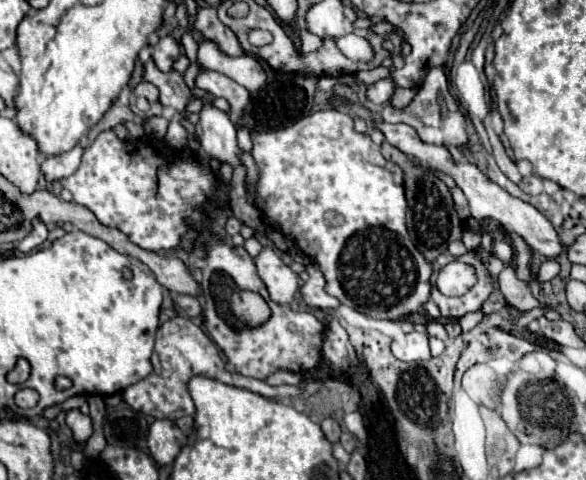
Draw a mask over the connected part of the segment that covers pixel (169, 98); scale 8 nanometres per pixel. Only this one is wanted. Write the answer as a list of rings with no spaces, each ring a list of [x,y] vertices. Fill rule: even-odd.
[[[145,62],[143,80],[155,84],[159,88],[159,94],[161,94],[161,104],[163,106],[173,106],[177,112],[183,112],[185,106],[193,98],[189,86],[185,84],[183,76],[177,70],[161,72],[153,62]]]

